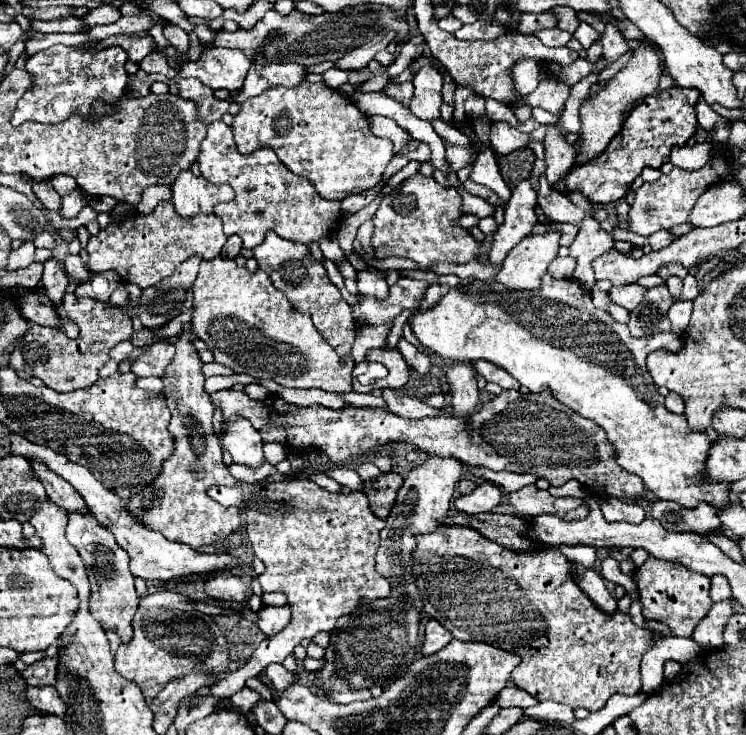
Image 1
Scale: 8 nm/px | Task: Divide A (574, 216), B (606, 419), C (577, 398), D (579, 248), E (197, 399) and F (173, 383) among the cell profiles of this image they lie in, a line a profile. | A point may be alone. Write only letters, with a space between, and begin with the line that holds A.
A
B C
D
E F

